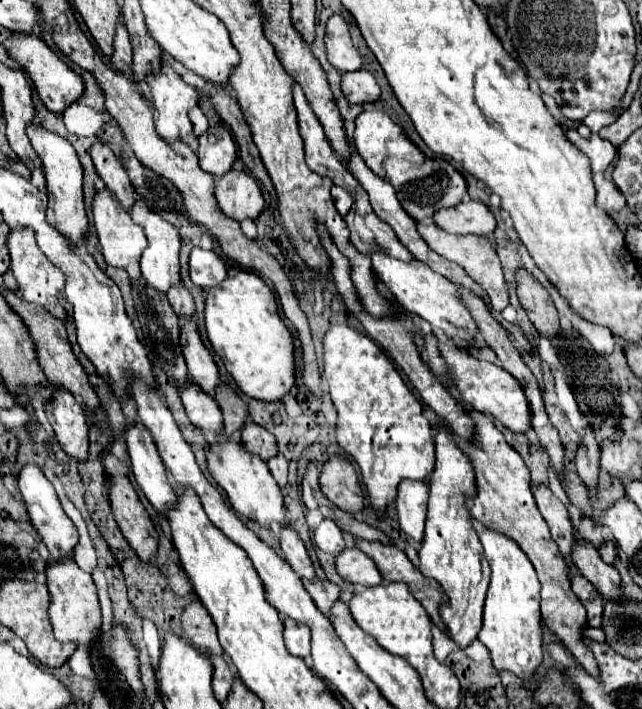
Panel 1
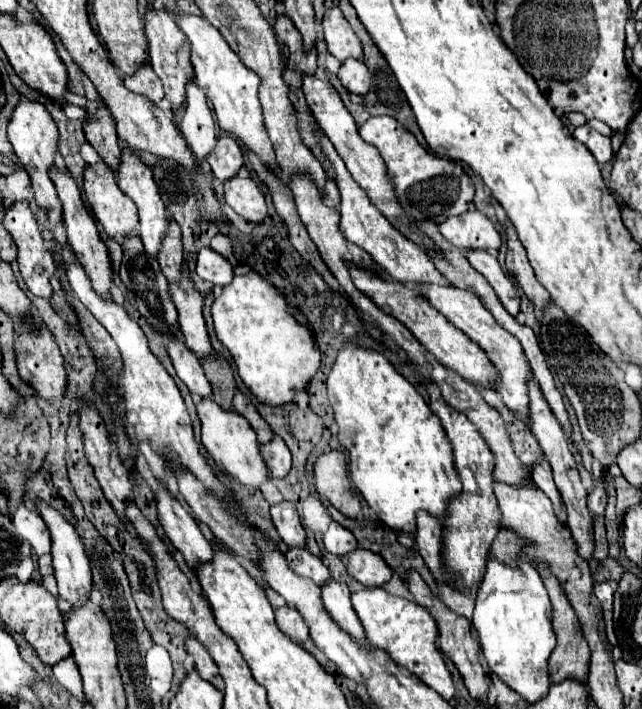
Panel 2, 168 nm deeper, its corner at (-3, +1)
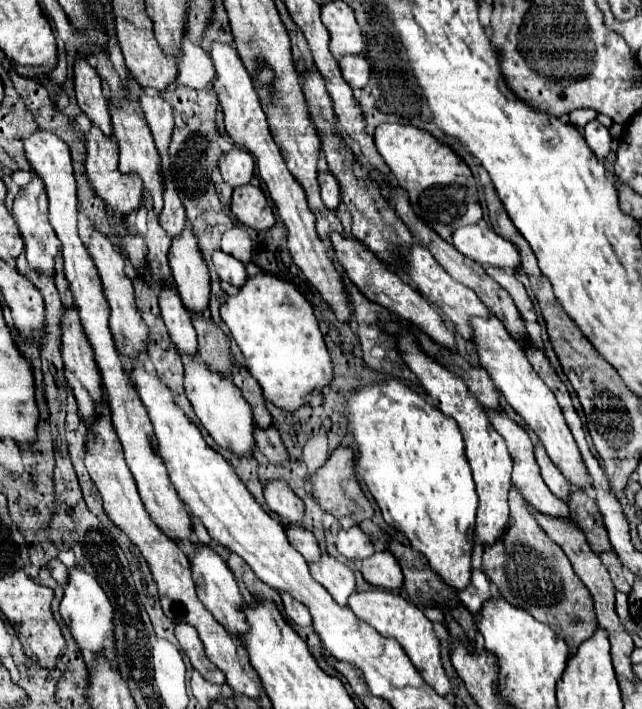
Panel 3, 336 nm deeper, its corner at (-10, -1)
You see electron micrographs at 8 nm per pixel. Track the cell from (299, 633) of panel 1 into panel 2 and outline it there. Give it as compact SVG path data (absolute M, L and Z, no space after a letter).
M281 606L275 610L277 626L297 644L303 644L309 638L309 628L301 614L293 606Z

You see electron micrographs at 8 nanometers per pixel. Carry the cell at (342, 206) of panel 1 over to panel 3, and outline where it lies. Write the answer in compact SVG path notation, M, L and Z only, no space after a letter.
M320 172L318 182L320 182L320 190L322 190L322 202L332 210L338 208L338 204L340 204L340 186L338 186L336 178L330 172Z

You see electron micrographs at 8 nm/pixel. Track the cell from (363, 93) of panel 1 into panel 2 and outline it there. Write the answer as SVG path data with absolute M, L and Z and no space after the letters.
M345 60L339 68L339 80L341 84L359 96L365 96L369 92L369 84L371 84L371 76L369 70L365 68L365 64L361 60Z

